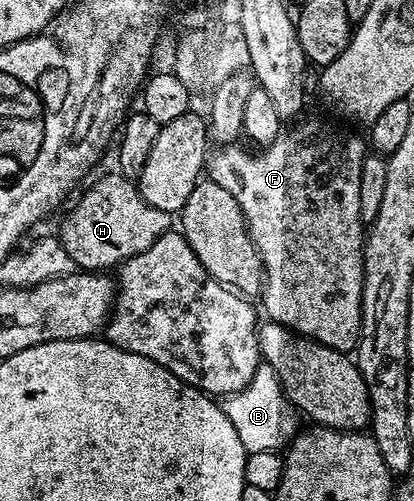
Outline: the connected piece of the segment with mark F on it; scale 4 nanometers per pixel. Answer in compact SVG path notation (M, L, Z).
M304 121L296 125L292 130L281 132L269 145L263 146L260 153L251 153L243 149L240 143L222 145L211 150L206 161L207 180L218 183L218 187L226 187L234 199L238 199L238 207L244 216L244 222L248 228L250 239L258 251L258 255L264 264L264 292L262 302L267 320L276 321L279 325L285 325L293 329L302 337L313 337L318 343L326 347L338 350L339 353L351 354L360 342L360 316L362 315L362 303L364 302L364 242L366 240L366 225L360 219L360 204L358 203L358 179L362 175L362 163L366 156L366 141L356 133L343 133L332 125L323 125L320 121Z

